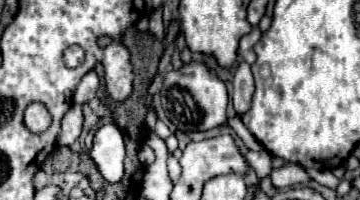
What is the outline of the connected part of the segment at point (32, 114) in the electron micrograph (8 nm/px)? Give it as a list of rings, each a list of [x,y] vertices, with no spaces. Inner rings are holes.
[[[31,103],[25,111],[25,125],[29,127],[29,131],[33,133],[41,133],[49,127],[51,123],[51,117],[49,117],[49,111],[45,105],[41,103]]]

